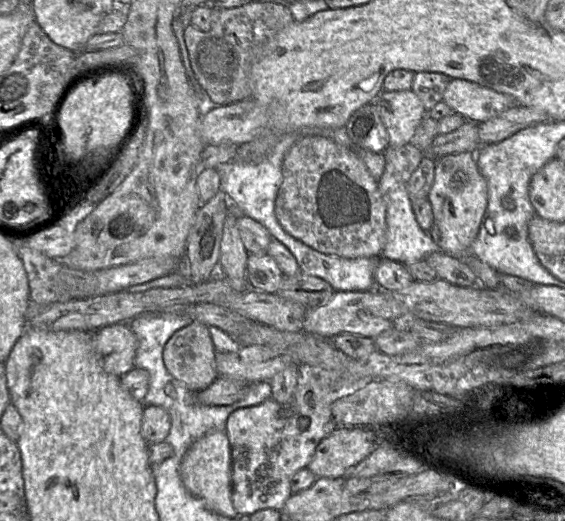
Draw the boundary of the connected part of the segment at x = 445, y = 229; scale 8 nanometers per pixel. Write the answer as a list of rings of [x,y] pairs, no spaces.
[[[454,153],[437,159],[434,181],[427,199],[433,211],[433,224],[428,234],[441,251],[462,259],[475,273],[481,286],[487,289],[500,288],[499,274],[488,264],[469,253],[470,246],[478,236],[488,204],[487,181],[480,173],[475,153]]]

